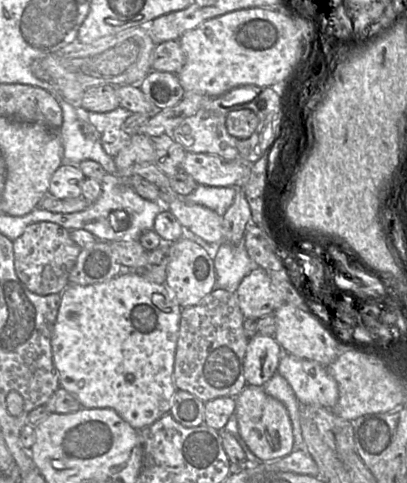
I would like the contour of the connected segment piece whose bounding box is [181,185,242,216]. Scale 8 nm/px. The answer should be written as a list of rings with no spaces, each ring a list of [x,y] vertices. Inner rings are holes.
[[[197,185],[188,195],[181,198],[186,203],[198,204],[215,211],[223,216],[231,206],[237,189],[242,187],[213,187]]]

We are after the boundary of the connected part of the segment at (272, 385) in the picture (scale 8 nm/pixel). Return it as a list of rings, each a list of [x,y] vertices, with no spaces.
[[[275,373],[262,387],[266,394],[282,402],[288,411],[293,429],[293,450],[304,449],[300,423],[300,402],[287,380],[280,374]]]

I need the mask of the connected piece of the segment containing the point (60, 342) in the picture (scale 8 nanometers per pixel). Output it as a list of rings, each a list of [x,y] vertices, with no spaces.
[[[123,271],[102,283],[81,286],[68,284],[61,293],[52,330],[51,350],[59,386],[72,394],[81,408],[113,409],[136,430],[169,414],[177,390],[173,381],[175,352],[182,308],[165,285],[150,282],[133,271]]]

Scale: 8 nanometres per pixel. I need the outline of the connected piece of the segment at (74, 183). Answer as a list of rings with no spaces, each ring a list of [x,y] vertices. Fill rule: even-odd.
[[[60,165],[50,179],[48,194],[56,199],[80,198],[85,178],[78,165]]]

